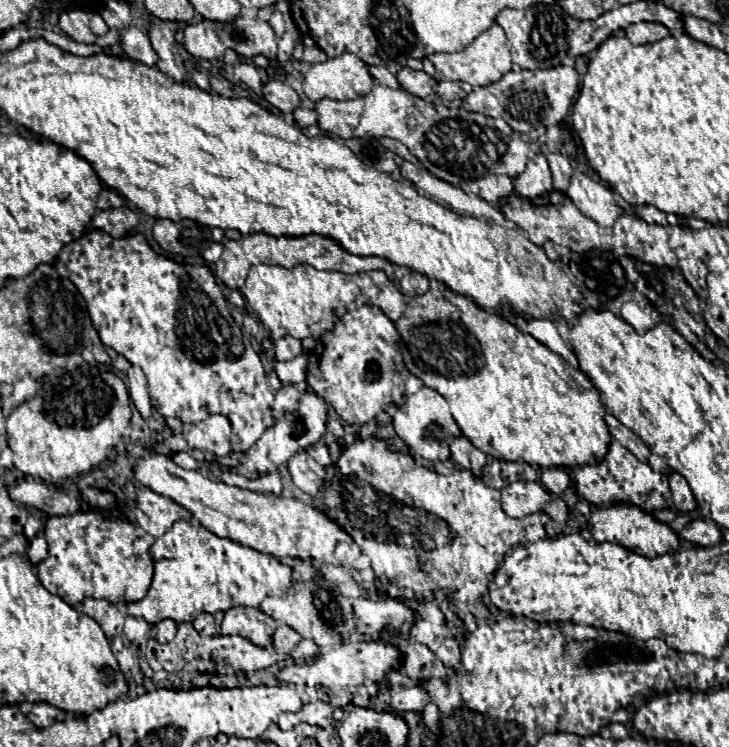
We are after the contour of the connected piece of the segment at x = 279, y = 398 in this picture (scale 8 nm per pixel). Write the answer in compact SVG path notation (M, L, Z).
M282 386L276 392L276 400L274 400L274 412L278 414L292 414L296 410L298 404L298 392L294 386Z

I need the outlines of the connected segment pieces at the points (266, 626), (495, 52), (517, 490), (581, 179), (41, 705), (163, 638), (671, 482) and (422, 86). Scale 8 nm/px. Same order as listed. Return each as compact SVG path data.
M234 606L224 612L220 634L248 636L252 642L266 646L270 644L270 636L276 630L276 626L278 622L260 610L246 608L246 606Z
M494 24L484 34L480 34L468 48L454 54L438 52L438 54L432 54L430 60L444 80L464 80L470 86L486 86L490 82L500 80L500 76L504 76L504 72L512 68L512 46L504 30L498 24Z
M512 482L500 490L500 506L512 518L524 518L540 512L550 494L536 482Z
M582 172L572 174L566 194L584 216L592 218L600 226L610 228L620 216L620 206L614 200L614 192L608 186L590 180Z
M36 702L36 704L32 706L28 718L30 718L36 726L44 728L44 726L54 724L56 720L62 720L62 718L64 718L64 710L52 706L52 704L48 704L48 702Z
M166 618L166 620L158 622L158 624L150 630L150 638L158 640L158 642L170 642L170 640L174 640L174 636L176 636L176 628L178 628L178 624L176 624L174 620Z
M676 472L668 474L668 486L670 486L670 492L672 492L672 504L674 504L676 510L680 510L680 512L694 510L694 506L696 506L694 496L692 496L688 484Z
M404 68L398 72L398 82L402 84L402 88L422 100L430 100L432 98L432 90L436 84L436 78L428 76L424 70L412 70L412 68Z

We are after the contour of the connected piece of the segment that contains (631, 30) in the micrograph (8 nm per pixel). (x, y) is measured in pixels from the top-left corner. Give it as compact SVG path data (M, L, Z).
M638 22L638 24L630 24L626 28L626 38L632 44L658 42L658 40L666 38L668 34L670 34L670 30L664 24L658 24L658 22Z

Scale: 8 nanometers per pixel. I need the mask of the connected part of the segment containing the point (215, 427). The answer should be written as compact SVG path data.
M212 414L202 422L192 424L192 428L186 432L186 442L190 448L200 448L206 452L212 452L214 456L228 456L230 450L230 424L224 416Z

